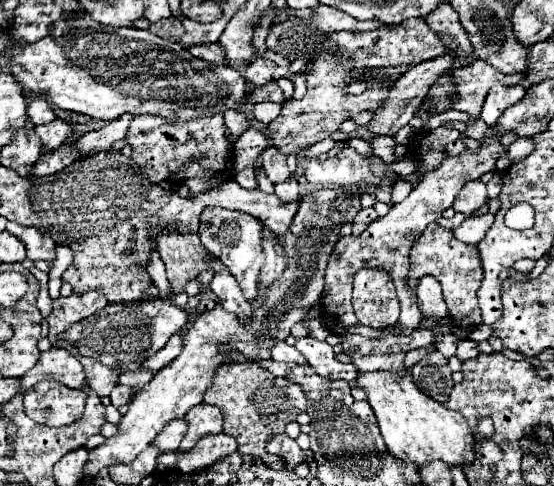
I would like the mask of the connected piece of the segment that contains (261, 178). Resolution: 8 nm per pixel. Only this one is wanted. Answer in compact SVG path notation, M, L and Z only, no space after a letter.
M262 165L255 166L255 175L258 188L267 194L273 194L275 185L269 181Z

